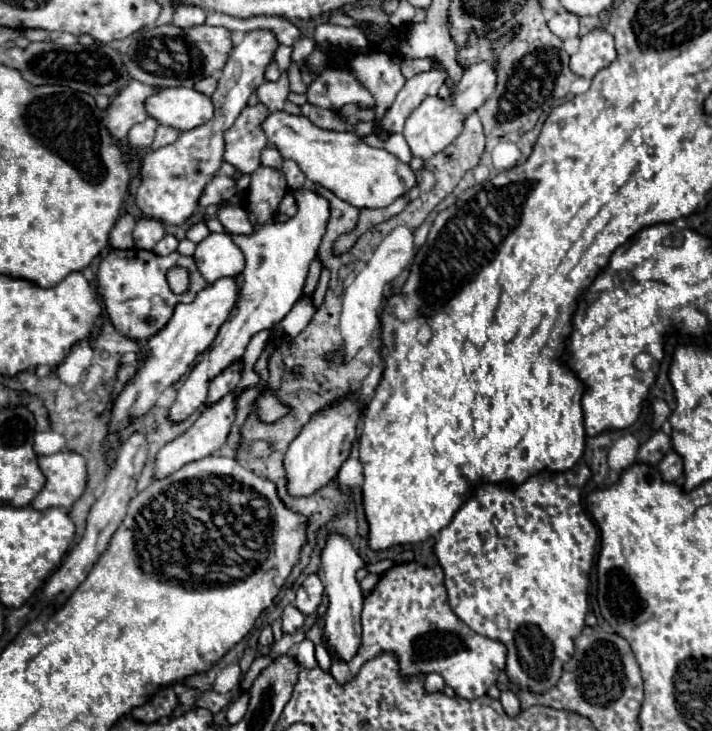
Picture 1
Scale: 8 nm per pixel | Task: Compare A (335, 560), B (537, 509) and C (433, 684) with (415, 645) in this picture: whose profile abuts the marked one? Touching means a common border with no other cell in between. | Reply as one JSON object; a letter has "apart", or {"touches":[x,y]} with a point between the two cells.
{"A":{"touches":[360,637]},"B":{"touches":[466,623]},"C":{"touches":[439,674]}}

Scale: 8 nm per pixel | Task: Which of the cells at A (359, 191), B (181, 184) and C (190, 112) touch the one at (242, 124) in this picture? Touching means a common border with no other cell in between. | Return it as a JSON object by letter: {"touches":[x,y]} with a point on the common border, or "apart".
{"A":{"touches":[263,129]},"B":{"touches":[228,129]},"C":"apart"}

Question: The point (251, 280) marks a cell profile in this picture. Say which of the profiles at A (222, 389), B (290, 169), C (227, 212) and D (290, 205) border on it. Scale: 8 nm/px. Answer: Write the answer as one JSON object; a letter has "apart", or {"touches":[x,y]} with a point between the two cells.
{"A":{"touches":[216,377]},"B":{"touches":[302,188]},"C":{"touches":[244,235]},"D":{"touches":[296,206]}}

